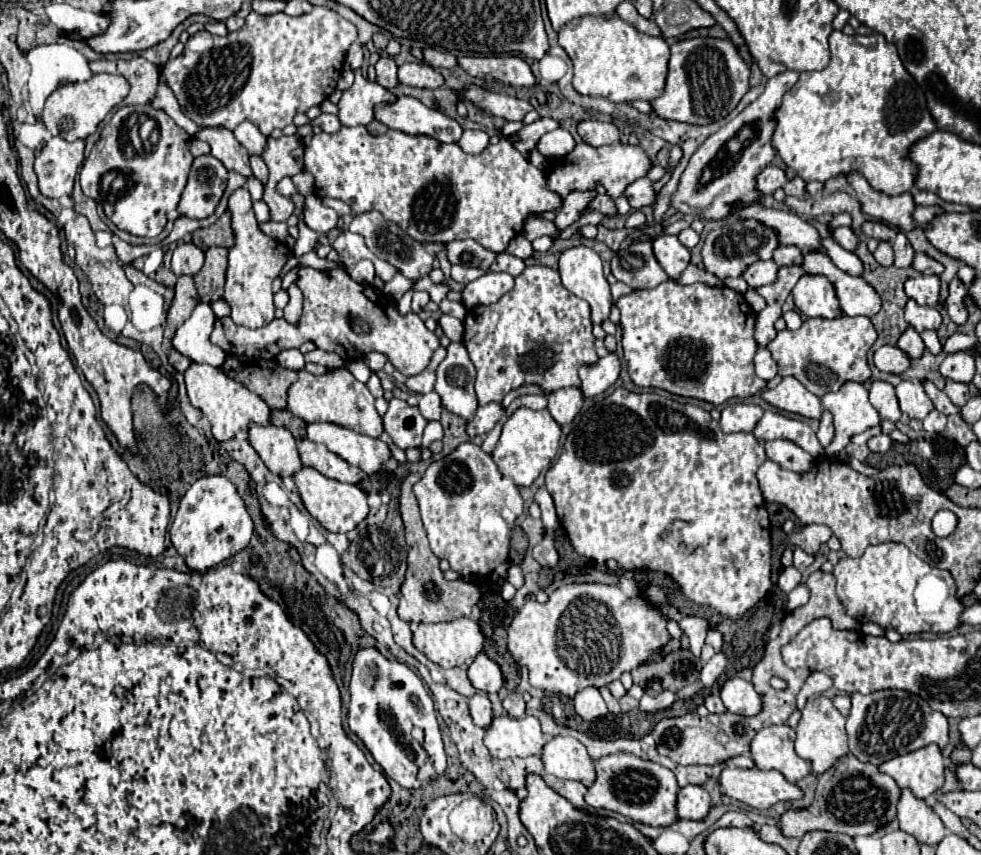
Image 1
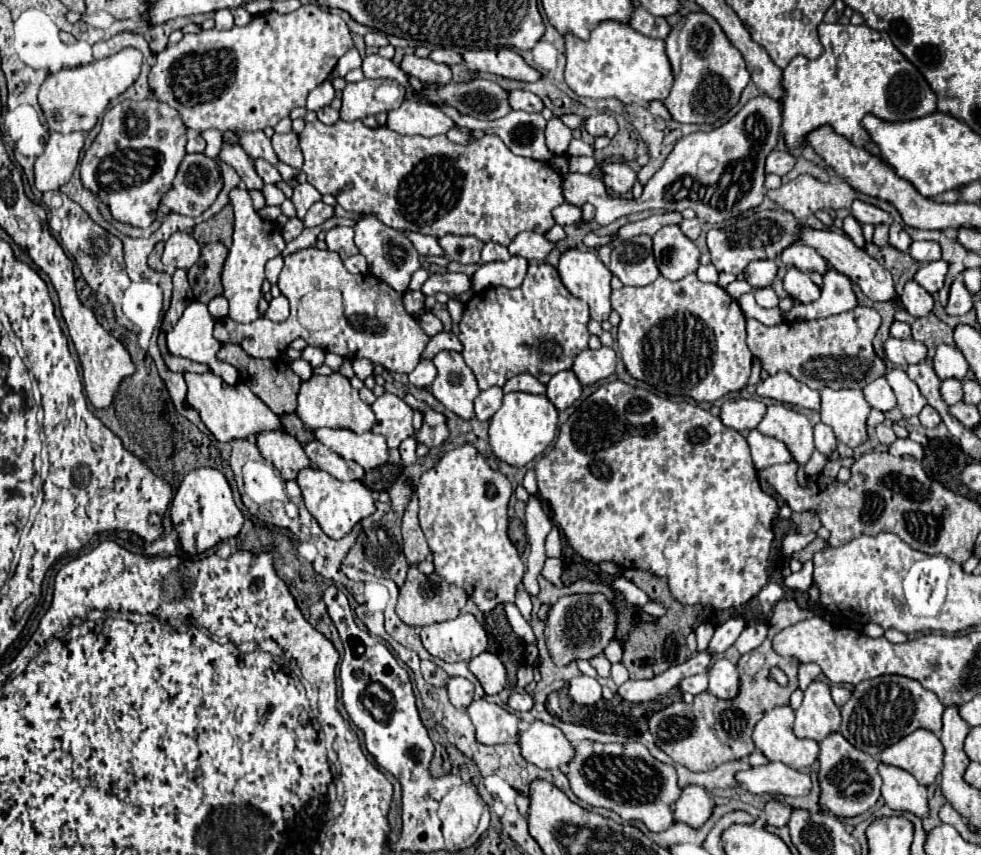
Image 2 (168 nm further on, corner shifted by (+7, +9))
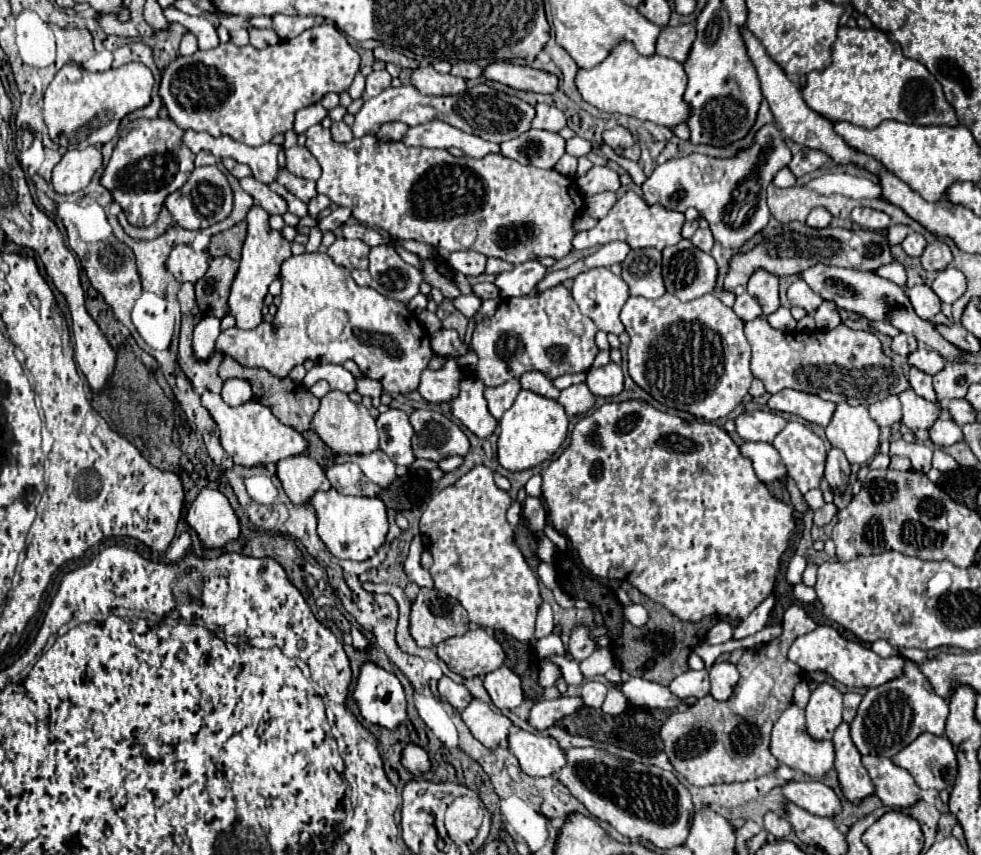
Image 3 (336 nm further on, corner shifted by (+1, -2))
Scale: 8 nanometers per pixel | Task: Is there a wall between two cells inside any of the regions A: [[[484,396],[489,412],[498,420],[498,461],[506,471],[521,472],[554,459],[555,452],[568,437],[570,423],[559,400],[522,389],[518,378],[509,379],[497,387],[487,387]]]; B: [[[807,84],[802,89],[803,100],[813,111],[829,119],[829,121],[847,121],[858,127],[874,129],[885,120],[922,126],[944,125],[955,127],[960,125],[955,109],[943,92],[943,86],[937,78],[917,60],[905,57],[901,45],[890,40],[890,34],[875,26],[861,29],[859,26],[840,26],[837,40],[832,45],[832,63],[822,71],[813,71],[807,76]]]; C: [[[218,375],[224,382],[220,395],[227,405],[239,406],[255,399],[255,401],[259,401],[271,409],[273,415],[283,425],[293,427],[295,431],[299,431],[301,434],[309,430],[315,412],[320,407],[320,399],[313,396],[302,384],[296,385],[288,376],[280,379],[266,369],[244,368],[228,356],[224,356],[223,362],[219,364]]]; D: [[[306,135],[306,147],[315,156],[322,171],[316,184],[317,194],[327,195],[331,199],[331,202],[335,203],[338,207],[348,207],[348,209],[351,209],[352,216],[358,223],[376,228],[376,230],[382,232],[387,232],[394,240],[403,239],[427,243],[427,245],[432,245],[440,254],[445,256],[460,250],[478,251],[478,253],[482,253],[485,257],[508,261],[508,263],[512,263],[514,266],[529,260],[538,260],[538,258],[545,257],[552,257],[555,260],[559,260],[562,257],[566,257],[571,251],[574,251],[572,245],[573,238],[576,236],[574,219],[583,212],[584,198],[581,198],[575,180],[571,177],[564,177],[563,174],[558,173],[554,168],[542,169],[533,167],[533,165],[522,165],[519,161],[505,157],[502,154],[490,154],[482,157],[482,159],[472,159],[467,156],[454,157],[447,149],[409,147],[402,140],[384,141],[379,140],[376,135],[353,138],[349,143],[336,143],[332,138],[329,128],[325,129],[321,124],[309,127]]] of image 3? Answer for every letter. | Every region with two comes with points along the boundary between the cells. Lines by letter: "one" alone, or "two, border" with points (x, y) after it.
A: two, border (521, 388), (514, 397), (510, 407), (500, 417), (500, 420)
B: one
C: two, border (224, 382), (231, 377), (244, 379), (250, 385), (254, 398)
D: one

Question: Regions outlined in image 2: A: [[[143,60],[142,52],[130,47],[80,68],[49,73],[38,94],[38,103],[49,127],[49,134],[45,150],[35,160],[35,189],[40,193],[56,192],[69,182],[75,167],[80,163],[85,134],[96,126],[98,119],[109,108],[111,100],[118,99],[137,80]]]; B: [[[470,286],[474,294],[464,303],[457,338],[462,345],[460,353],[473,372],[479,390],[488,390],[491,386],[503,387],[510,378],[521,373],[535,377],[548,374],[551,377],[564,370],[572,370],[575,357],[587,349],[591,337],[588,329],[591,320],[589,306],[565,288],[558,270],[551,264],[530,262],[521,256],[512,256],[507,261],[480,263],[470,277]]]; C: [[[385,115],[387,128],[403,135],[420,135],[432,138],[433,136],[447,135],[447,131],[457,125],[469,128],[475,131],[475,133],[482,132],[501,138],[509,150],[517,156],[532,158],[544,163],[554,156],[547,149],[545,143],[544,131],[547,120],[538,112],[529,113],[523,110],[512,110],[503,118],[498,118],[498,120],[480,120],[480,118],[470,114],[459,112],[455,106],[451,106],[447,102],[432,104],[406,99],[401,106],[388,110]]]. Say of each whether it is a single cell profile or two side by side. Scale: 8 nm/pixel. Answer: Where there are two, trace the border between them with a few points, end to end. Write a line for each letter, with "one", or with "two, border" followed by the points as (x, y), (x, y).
A: two, border (49, 132), (54, 130), (60, 133), (71, 133), (80, 130), (84, 134)
B: two, border (531, 262), (526, 268), (524, 278), (516, 287), (509, 288), (497, 285), (474, 293)
C: two, border (433, 105), (436, 105), (455, 125)

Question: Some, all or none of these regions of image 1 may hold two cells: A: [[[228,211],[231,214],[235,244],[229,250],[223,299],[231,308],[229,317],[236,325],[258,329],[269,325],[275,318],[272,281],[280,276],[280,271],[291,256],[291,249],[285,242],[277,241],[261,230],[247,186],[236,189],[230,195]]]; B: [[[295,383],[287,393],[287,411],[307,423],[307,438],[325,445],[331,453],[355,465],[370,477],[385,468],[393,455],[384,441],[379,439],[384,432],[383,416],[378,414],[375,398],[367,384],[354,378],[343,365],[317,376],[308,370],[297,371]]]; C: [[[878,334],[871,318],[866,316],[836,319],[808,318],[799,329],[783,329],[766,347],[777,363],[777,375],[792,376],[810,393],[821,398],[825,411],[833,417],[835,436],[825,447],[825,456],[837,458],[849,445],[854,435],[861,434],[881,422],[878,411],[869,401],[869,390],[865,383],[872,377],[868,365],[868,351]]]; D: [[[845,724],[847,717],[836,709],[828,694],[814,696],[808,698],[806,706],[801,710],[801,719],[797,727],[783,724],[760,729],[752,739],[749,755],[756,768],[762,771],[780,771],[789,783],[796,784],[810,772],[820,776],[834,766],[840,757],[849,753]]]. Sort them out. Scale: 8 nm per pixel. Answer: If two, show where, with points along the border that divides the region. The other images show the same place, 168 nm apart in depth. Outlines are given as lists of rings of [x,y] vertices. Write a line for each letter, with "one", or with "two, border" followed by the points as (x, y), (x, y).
A: one
B: two, border (307, 424), (318, 421), (333, 422), (362, 434), (378, 438)
C: two, border (863, 384), (861, 382), (846, 381), (837, 390), (826, 392), (820, 397)
D: two, border (795, 728), (794, 750), (809, 762), (812, 771)

